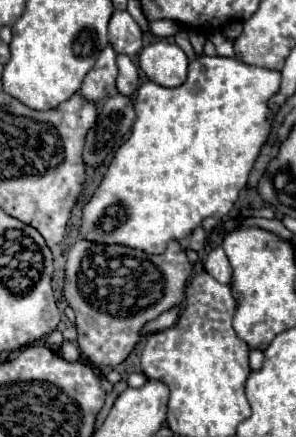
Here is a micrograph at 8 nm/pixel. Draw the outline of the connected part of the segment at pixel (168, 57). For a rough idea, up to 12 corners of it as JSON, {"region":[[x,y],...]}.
{"region":[[156,41],[140,51],[150,81],[178,87],[188,57],[176,43]]}

